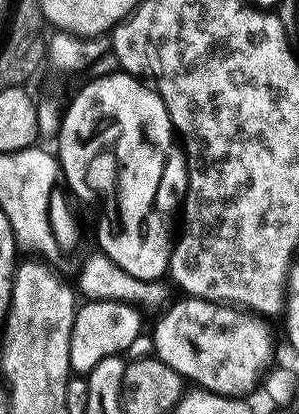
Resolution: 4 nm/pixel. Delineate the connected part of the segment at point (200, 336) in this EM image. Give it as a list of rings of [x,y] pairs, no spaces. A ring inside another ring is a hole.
[[[189,296],[179,299],[154,326],[153,353],[183,379],[191,378],[195,387],[223,394],[225,398],[246,396],[257,382],[259,385],[263,381],[271,365],[270,330],[262,323],[265,321],[230,304]]]

